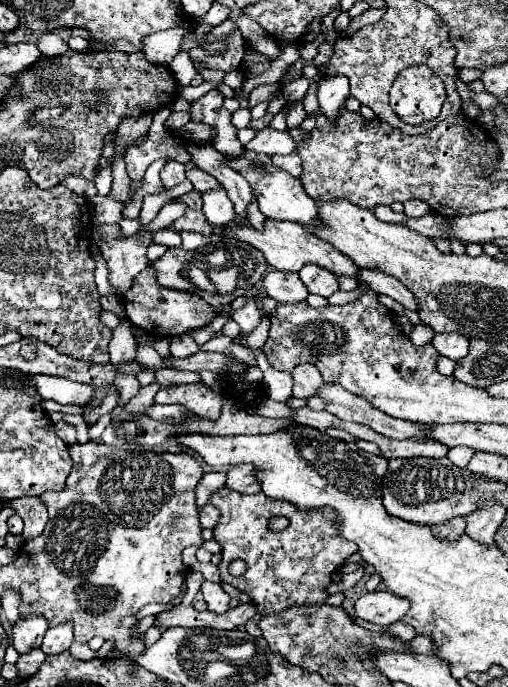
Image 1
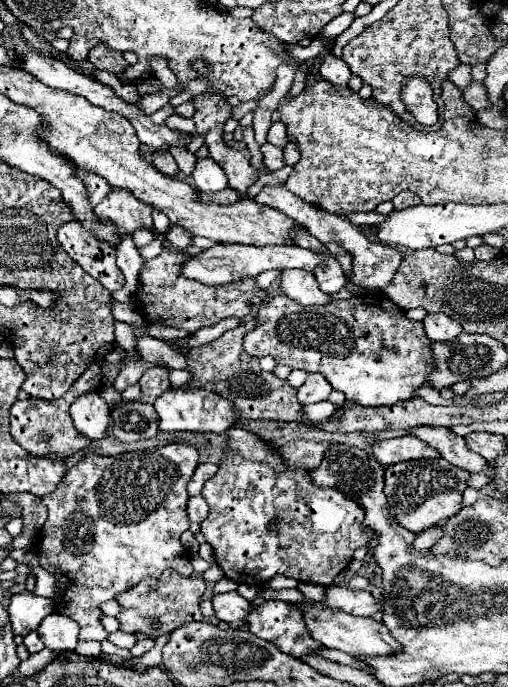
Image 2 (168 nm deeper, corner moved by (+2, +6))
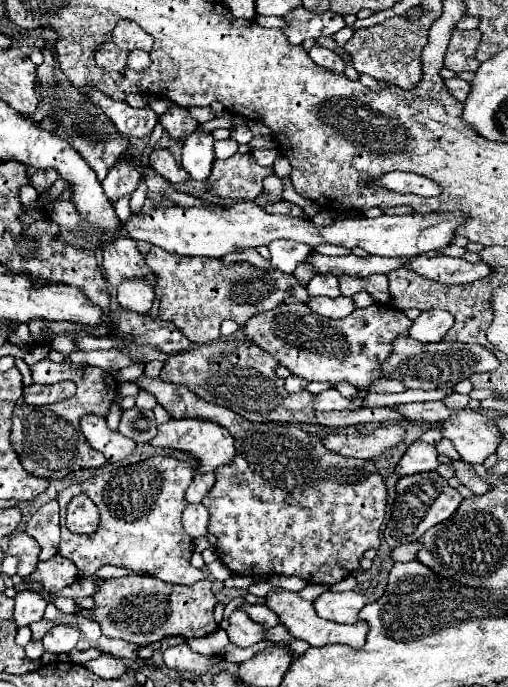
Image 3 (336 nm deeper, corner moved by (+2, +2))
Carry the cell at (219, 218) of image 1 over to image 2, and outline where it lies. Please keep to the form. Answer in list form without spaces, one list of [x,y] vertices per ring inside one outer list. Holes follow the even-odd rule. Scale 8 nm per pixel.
[[[200,157],[196,161],[196,167],[192,171],[192,179],[194,179],[196,189],[202,193],[214,193],[214,191],[222,191],[228,187],[224,171],[210,157]]]

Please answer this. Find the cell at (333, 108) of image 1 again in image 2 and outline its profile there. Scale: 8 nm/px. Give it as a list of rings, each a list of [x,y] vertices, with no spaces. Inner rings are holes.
[[[328,53],[324,59],[322,59],[322,63],[320,63],[320,75],[326,79],[326,81],[330,81],[332,85],[348,85],[348,79],[350,79],[350,69],[348,69],[348,65],[340,59],[340,57],[336,57],[336,55],[332,55],[332,53]]]

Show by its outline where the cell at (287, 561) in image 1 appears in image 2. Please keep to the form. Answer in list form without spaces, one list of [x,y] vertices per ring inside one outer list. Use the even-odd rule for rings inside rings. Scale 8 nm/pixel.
[[[242,427],[228,429],[228,449],[224,461],[218,465],[218,473],[204,483],[202,497],[210,505],[210,515],[200,525],[206,541],[214,549],[214,557],[228,579],[238,583],[264,583],[274,575],[288,575],[298,581],[318,583],[330,587],[334,577],[344,571],[352,553],[358,547],[368,545],[372,531],[364,529],[364,509],[360,503],[344,495],[334,487],[316,487],[308,469],[292,469],[282,463],[278,447],[270,447],[264,439]],[[242,455],[270,455],[268,461],[250,461]]]

